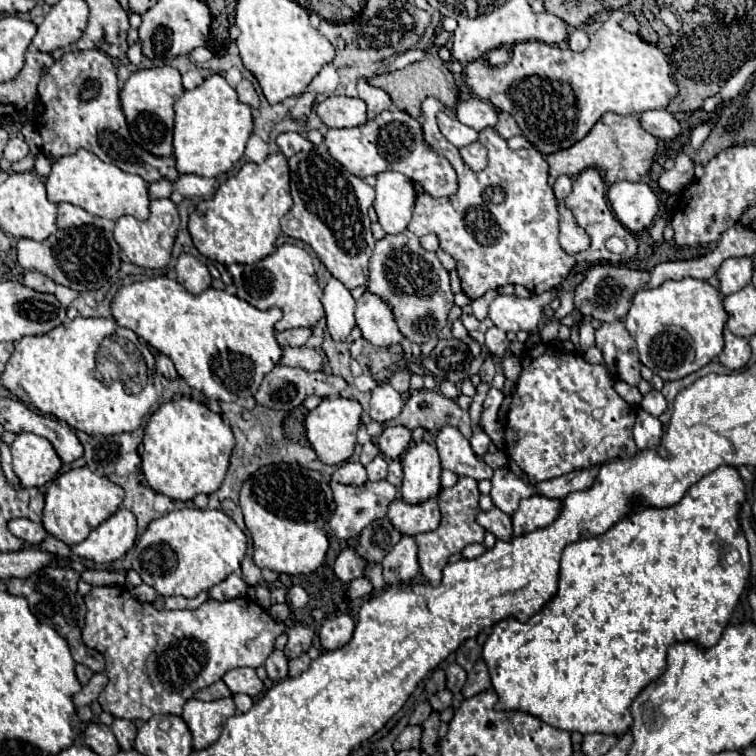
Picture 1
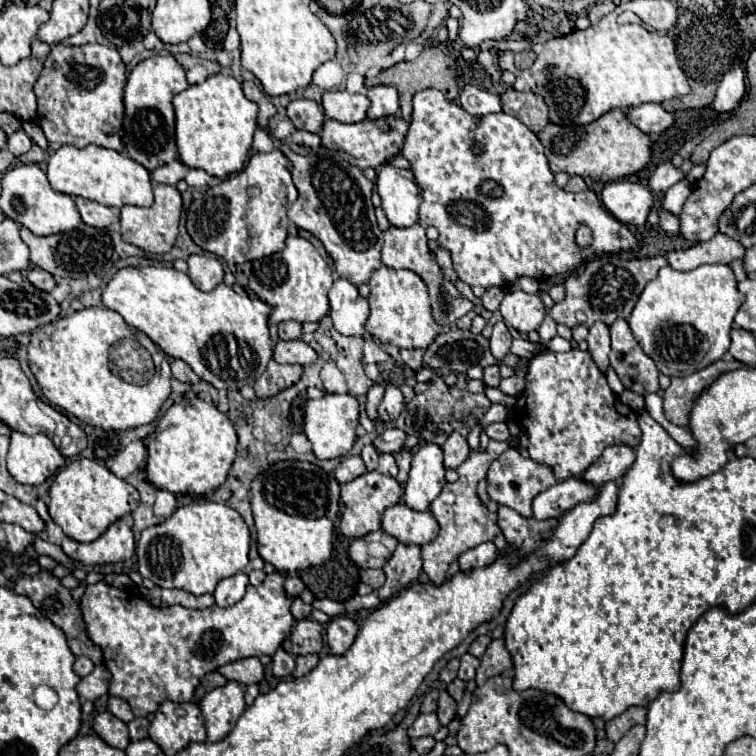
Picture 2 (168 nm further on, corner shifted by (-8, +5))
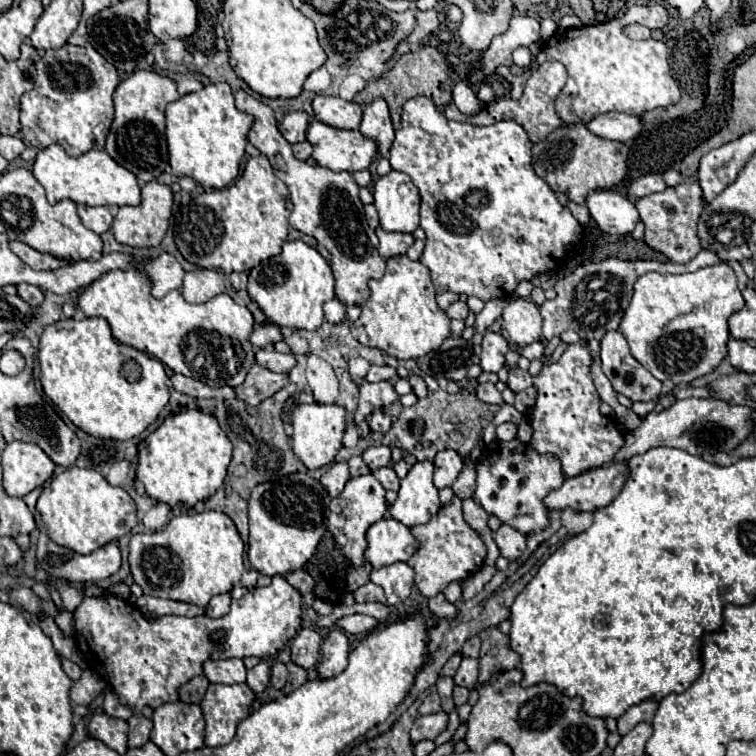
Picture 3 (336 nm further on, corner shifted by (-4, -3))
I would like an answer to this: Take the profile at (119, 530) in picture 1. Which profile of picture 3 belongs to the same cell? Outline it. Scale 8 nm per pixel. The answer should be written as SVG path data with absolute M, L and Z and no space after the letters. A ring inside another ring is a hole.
M41 532L41 536L39 536L35 556L37 556L37 568L45 570L53 578L63 578L67 582L99 582L99 580L105 580L107 576L115 574L121 566L121 552L119 552L115 542L83 556L83 554L77 554L69 548L63 548L63 546L55 544L45 532Z

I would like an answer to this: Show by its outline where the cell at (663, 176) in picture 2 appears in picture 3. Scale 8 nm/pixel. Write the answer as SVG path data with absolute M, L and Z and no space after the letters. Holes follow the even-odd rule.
M647 174L647 176L641 176L629 184L627 196L637 200L637 198L643 198L653 192L663 192L665 188L667 188L667 184L663 182L663 178L659 174Z

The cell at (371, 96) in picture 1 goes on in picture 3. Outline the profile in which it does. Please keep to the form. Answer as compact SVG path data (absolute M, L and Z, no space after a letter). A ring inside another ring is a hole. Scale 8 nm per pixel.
M377 98L365 106L361 120L361 134L377 142L377 154L381 158L389 156L389 148L393 142L393 124L387 102L383 98Z

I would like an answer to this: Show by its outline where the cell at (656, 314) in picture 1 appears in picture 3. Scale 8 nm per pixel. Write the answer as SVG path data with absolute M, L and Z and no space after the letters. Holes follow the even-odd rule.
M727 262L713 264L709 268L699 268L695 272L685 272L685 274L649 272L645 276L639 276L639 280L635 282L633 298L619 324L619 332L629 342L635 360L641 362L645 368L649 368L657 380L661 382L669 380L675 386L687 386L695 378L713 372L727 356L727 338L729 338L727 320L743 306L745 300L737 288L737 276Z

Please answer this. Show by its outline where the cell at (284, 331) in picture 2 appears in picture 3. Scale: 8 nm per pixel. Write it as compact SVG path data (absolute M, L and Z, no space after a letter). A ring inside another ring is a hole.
M257 324L253 328L251 336L249 336L249 342L253 346L257 346L257 348L265 348L265 344L275 344L279 340L283 340L283 336L281 336L281 332L279 332L279 328L275 324L265 324L265 326Z

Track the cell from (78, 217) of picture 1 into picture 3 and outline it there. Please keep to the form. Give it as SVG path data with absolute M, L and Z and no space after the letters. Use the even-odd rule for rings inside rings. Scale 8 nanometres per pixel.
M79 204L77 206L77 212L79 212L79 218L81 222L85 224L85 228L97 232L97 234L103 234L111 228L111 222L113 222L113 216L109 212L107 206L85 206L85 204Z

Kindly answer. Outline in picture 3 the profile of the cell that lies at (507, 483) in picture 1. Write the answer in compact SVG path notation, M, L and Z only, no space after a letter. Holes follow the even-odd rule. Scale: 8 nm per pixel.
M517 438L509 442L493 440L483 446L481 456L475 462L475 472L477 484L473 500L481 504L487 514L497 516L503 524L525 534L541 532L549 526L549 508L543 504L543 498L565 480L557 456L533 452L531 444L523 444Z

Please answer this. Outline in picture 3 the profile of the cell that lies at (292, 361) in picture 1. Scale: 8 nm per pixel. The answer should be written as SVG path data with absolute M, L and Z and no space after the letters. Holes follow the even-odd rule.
M259 348L255 352L255 364L271 370L271 372L283 372L287 374L295 366L295 356L293 354L281 354L273 348Z

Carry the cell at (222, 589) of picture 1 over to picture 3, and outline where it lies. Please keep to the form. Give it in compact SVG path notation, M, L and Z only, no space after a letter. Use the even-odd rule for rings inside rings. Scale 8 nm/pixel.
M219 594L219 596L213 596L211 602L205 606L205 614L209 618L221 618L229 612L229 604L231 604L231 596L229 594Z

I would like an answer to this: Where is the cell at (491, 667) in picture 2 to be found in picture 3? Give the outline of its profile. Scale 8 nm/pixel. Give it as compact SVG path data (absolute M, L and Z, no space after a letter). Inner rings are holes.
M485 628L479 632L481 656L479 656L479 682L487 682L493 672L505 672L519 668L521 658L509 648L509 636L499 628Z

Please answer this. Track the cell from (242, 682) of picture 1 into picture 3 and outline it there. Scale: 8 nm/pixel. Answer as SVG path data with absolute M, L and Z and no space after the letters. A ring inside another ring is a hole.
M241 658L207 660L203 664L203 674L213 684L239 684L239 682L245 682L247 668L243 666Z

